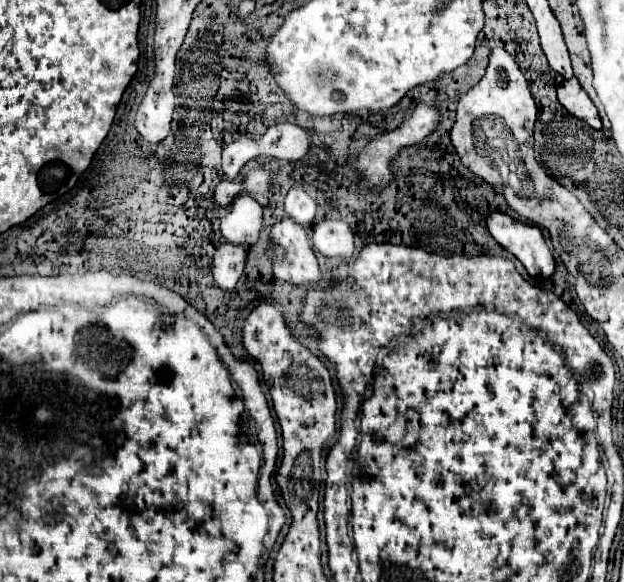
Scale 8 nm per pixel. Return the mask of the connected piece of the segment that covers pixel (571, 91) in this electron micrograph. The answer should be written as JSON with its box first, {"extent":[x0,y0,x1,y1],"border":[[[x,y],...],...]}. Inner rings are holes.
{"extent":[558,78,602,130],"border":[[[570,78],[570,80],[562,80],[558,84],[558,100],[560,104],[576,118],[588,122],[592,128],[600,130],[602,122],[598,116],[596,106],[592,104],[592,100],[586,96],[584,88],[578,84],[578,80]]]}

